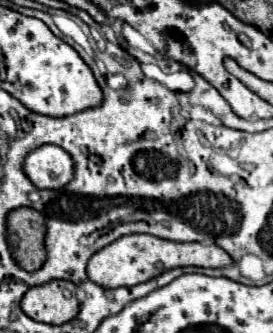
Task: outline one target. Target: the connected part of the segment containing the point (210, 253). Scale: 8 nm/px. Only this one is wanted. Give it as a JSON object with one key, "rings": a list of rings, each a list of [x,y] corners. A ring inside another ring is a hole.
{"rings":[[[132,233],[132,235],[118,237],[110,245],[96,251],[86,265],[86,273],[88,273],[90,281],[94,281],[106,289],[116,289],[116,287],[126,287],[126,285],[130,287],[130,285],[144,283],[144,281],[156,277],[158,269],[168,271],[174,267],[188,267],[188,265],[194,265],[194,267],[228,267],[228,265],[232,265],[232,259],[224,249],[220,249],[216,245],[176,243],[176,241],[160,239],[160,237],[148,235],[148,233]]]}

